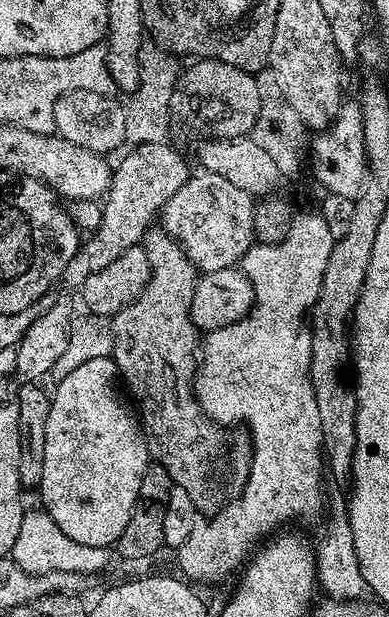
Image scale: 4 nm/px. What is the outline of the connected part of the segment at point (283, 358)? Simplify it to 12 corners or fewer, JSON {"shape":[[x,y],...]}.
{"shape":[[318,213],[256,241],[255,305],[202,343],[193,393],[247,422],[241,493],[177,548],[219,582],[323,510],[308,314]]}

